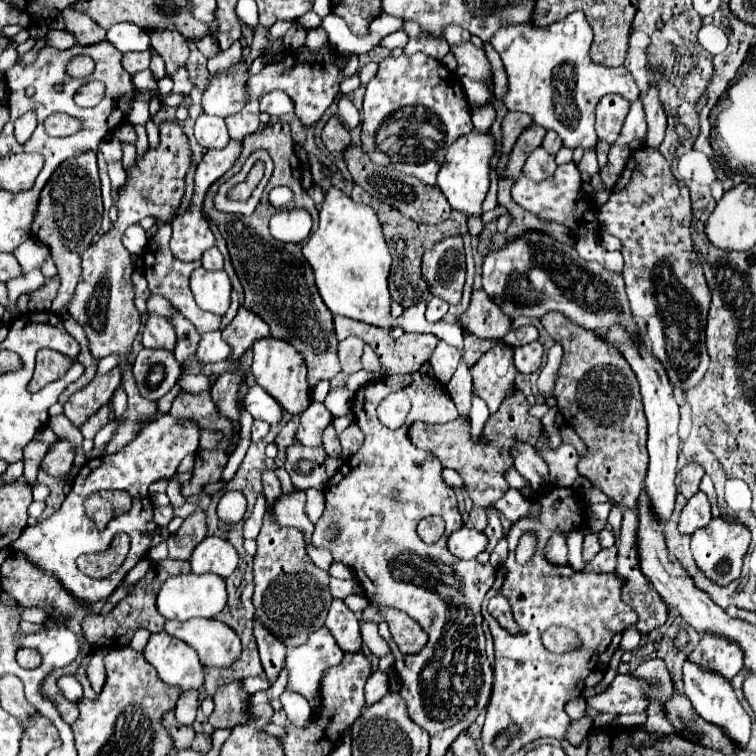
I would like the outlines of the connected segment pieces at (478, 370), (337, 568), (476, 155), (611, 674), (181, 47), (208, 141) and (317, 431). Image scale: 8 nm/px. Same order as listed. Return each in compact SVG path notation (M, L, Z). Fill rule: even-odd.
M495 344L483 358L471 368L475 396L483 398L489 406L489 412L497 412L505 396L515 392L517 370L513 366L513 348Z
M333 562L333 564L329 566L329 574L331 574L333 578L341 578L341 580L351 580L351 578L353 578L351 570L349 570L345 564L337 564L337 562Z
M473 130L469 136L461 136L457 142L451 144L445 164L439 170L439 176L437 176L439 190L445 194L451 208L465 214L467 218L481 216L483 212L481 204L489 190L489 160L493 156L493 144L495 142L489 132L479 134L477 130Z
M617 650L615 654L613 654L613 658L611 658L611 662L609 662L609 668L607 668L607 672L605 672L605 676L603 676L603 680L593 688L593 692L597 692L597 690L605 690L611 682L613 682L613 678L615 678L615 674L617 674L617 666L619 666L619 662L621 662L621 656L623 656L623 652L621 650Z
M155 30L149 32L149 38L151 38L151 48L165 60L167 74L175 74L179 68L185 66L189 58L189 46L179 32Z
M201 114L195 122L195 140L207 150L211 150L211 148L221 150L227 146L227 142L231 138L227 134L227 126L225 126L223 118Z
M313 402L305 414L301 414L301 422L295 432L295 440L303 446L319 446L325 426L331 422L329 410L323 402Z

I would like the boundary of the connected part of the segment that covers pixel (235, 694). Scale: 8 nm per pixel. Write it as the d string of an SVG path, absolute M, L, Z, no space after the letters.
M241 680L219 686L213 700L215 710L209 716L213 728L233 728L245 720L245 700L249 700L249 694L243 690Z

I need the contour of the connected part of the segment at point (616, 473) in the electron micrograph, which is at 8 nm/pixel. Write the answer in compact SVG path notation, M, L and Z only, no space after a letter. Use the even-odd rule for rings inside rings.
M549 312L541 318L541 326L551 334L555 342L563 346L563 362L559 366L559 374L555 380L555 388L551 396L555 396L559 412L563 414L565 422L577 432L577 436L585 442L587 454L579 460L577 472L579 476L587 478L593 486L601 488L609 500L619 508L635 508L639 492L643 490L643 480L649 464L647 454L647 420L641 408L641 394L639 382L627 364L627 360L609 344L601 342L593 332L587 332L573 322L569 322L559 312Z

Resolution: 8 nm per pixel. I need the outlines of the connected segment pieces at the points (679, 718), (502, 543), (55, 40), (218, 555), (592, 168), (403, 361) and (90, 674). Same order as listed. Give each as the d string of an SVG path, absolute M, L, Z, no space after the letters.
M675 690L673 696L663 704L663 708L677 736L713 750L721 750L723 754L733 754L735 744L721 732L721 728L697 716L697 712L693 712L691 702L681 696L681 692Z
M503 537L491 551L489 562L491 562L494 567L498 568L507 559L508 552L507 540Z
M53 30L47 34L47 44L55 46L55 48L71 48L75 44L73 34L69 34L67 30Z
M207 536L191 554L189 564L193 574L207 574L213 572L221 578L227 578L237 568L237 552L235 548L223 540Z
M595 150L585 152L585 156L583 156L583 160L577 164L577 168L579 168L581 172L587 172L589 176L591 176L591 174L597 174L597 172L599 172L599 164L597 164L597 158L595 158Z
M335 316L333 318L333 326L335 326L335 334L337 334L339 340L343 340L347 336L357 336L363 342L367 342L377 352L377 356L381 358L381 366L387 368L387 376L395 376L395 374L415 374L421 368L421 364L425 360L429 360L433 348L439 342L433 334L405 334L405 340L393 340L385 330L373 328L369 324L361 324L357 320L349 320L345 316Z
M95 652L87 664L87 678L91 682L91 688L95 694L101 694L101 688L105 684L105 666L103 666L103 654Z

